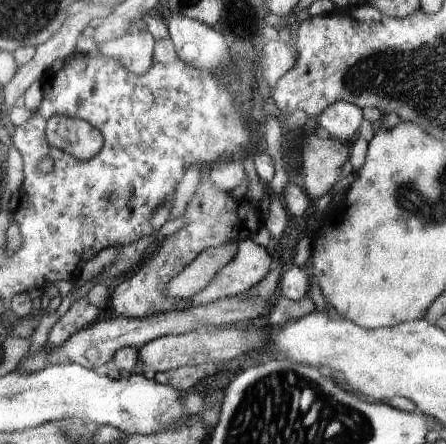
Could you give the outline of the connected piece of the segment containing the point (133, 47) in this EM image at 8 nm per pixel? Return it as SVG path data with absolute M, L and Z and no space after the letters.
M139 31L96 46L103 55L115 57L127 73L141 77L153 65L154 45L155 40L148 31Z

